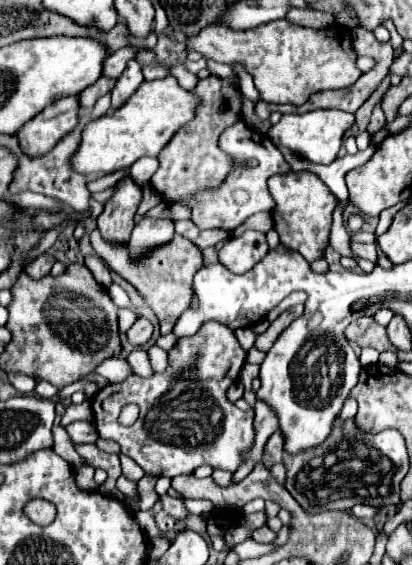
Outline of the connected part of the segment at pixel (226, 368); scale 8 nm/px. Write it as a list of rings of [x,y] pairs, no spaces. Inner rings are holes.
[[[216,321],[206,323],[198,335],[184,337],[170,351],[170,367],[166,373],[156,373],[154,377],[128,377],[122,385],[106,385],[92,397],[92,411],[96,429],[102,439],[112,439],[122,447],[122,453],[134,459],[146,475],[154,477],[176,477],[194,473],[200,465],[210,465],[226,471],[236,471],[246,457],[248,445],[254,443],[254,413],[240,411],[226,399],[226,389],[238,379],[242,365],[246,363],[246,351],[236,341],[232,329],[218,325]],[[136,403],[140,407],[140,417],[134,425],[124,427],[118,423],[118,415],[124,405]]]

